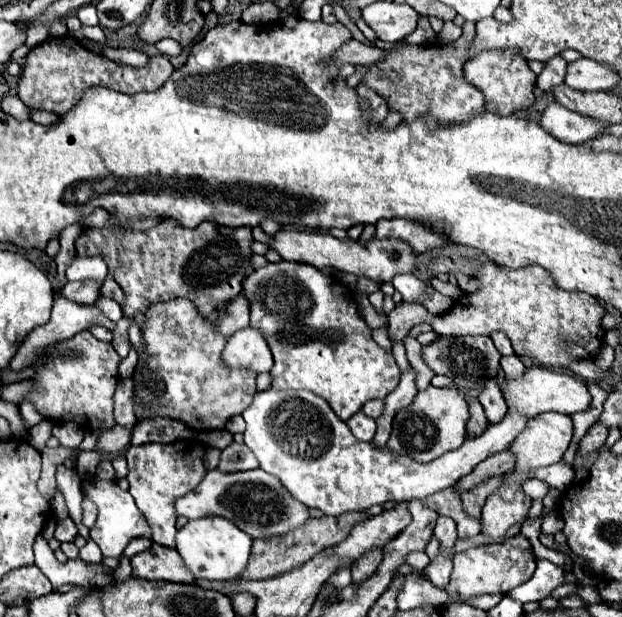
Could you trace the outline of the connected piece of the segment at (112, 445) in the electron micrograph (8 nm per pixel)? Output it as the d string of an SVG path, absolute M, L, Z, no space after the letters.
M113 427L109 431L103 431L101 433L101 441L97 445L97 451L117 451L117 449L123 449L123 447L129 447L131 445L131 433L133 433L133 427Z

